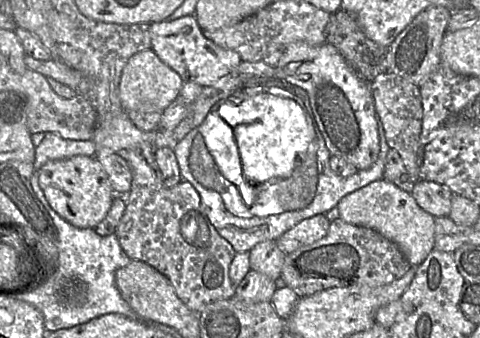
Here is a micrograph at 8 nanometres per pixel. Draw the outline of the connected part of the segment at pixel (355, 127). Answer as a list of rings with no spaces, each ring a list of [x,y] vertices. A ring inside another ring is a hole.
[[[303,41],[290,43],[275,66],[274,78],[307,92],[316,125],[331,155],[344,159],[358,170],[368,169],[376,162],[380,152],[380,122],[372,89],[333,45],[327,42],[318,46]]]

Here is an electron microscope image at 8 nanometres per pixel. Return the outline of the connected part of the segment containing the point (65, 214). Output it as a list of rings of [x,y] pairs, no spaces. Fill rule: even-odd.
[[[78,155],[51,160],[36,171],[51,208],[77,228],[95,228],[106,217],[116,196],[107,173],[95,157]]]

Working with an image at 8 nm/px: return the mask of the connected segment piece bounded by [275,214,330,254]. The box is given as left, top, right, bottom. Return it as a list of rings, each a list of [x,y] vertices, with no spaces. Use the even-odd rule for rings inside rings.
[[[318,214],[305,219],[285,232],[275,242],[280,250],[289,254],[298,248],[312,244],[323,238],[330,226],[325,214]]]

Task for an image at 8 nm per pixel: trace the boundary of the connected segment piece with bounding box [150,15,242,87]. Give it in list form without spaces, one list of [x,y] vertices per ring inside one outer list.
[[[194,15],[175,20],[151,23],[151,50],[186,81],[195,82],[203,87],[212,86],[223,78],[236,73],[242,59],[234,50],[223,48],[207,39]]]

